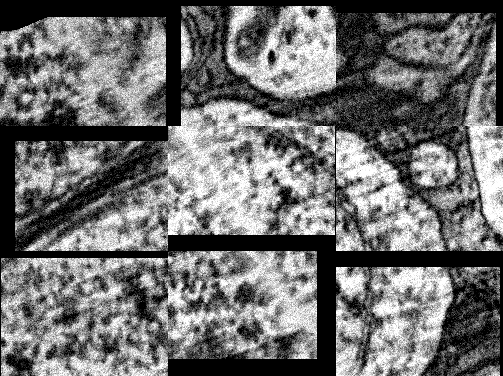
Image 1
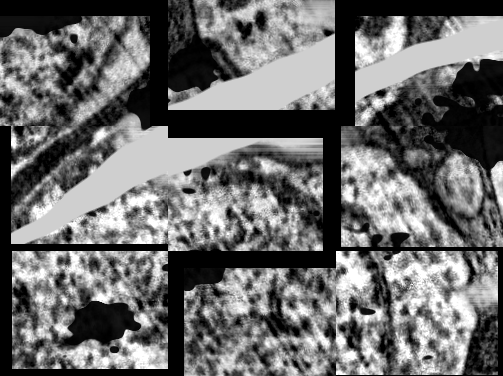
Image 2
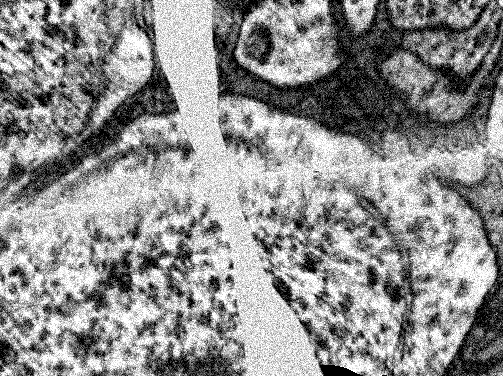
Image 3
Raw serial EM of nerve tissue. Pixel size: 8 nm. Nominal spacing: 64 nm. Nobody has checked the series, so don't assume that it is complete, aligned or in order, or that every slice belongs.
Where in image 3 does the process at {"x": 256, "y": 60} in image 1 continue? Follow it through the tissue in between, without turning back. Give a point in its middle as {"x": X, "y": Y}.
{"x": 291, "y": 37}

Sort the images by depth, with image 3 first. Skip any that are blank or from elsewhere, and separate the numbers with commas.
3, 1, 2

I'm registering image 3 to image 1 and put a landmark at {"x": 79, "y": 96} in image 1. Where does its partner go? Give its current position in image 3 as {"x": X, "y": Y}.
{"x": 45, "y": 79}

